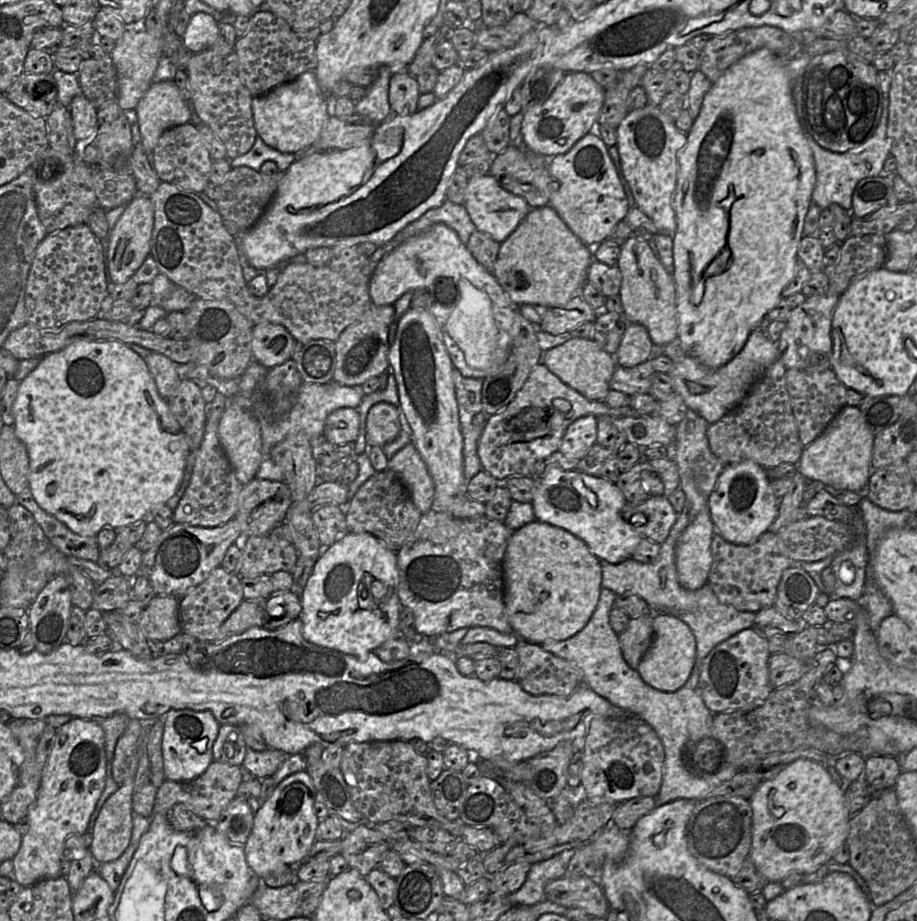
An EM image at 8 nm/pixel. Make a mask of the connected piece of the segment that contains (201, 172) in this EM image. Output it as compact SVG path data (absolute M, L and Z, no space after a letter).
M187 122L166 129L153 149L152 161L161 181L169 182L181 189L198 194L204 192L209 183L213 159L194 123Z

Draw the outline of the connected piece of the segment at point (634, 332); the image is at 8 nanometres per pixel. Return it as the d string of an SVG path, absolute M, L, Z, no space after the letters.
M628 322L618 351L616 365L631 368L648 360L652 355L653 343L647 329L635 322Z

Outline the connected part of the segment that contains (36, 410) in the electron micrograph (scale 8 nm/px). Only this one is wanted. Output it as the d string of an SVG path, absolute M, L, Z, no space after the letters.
M118 340L76 341L59 351L43 356L36 368L20 381L13 403L13 415L15 433L26 446L29 456L28 488L33 498L43 510L63 522L74 533L96 536L103 528L120 529L150 519L152 509L166 505L183 480L189 455L187 437L170 412L167 400L160 397L145 360L127 344Z

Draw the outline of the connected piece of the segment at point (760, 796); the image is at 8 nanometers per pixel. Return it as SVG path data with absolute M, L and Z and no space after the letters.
M799 758L783 768L775 777L763 780L750 798L753 809L752 847L749 858L766 882L780 882L790 873L811 873L833 861L837 850L847 841L849 813L845 792L819 762Z

